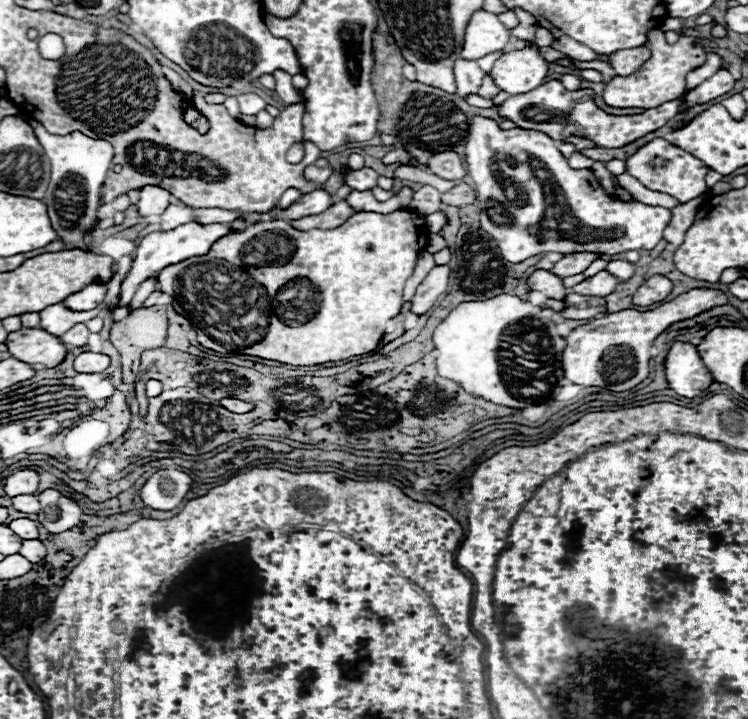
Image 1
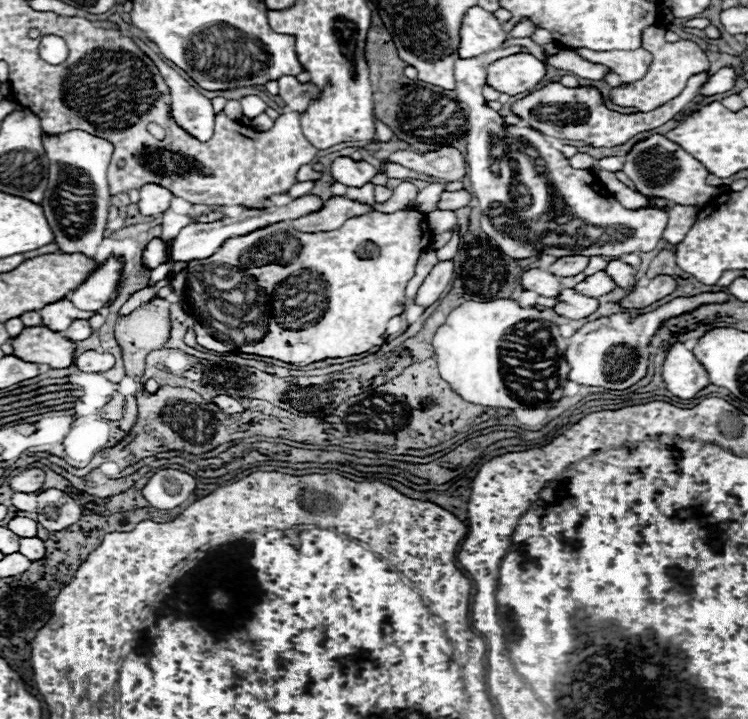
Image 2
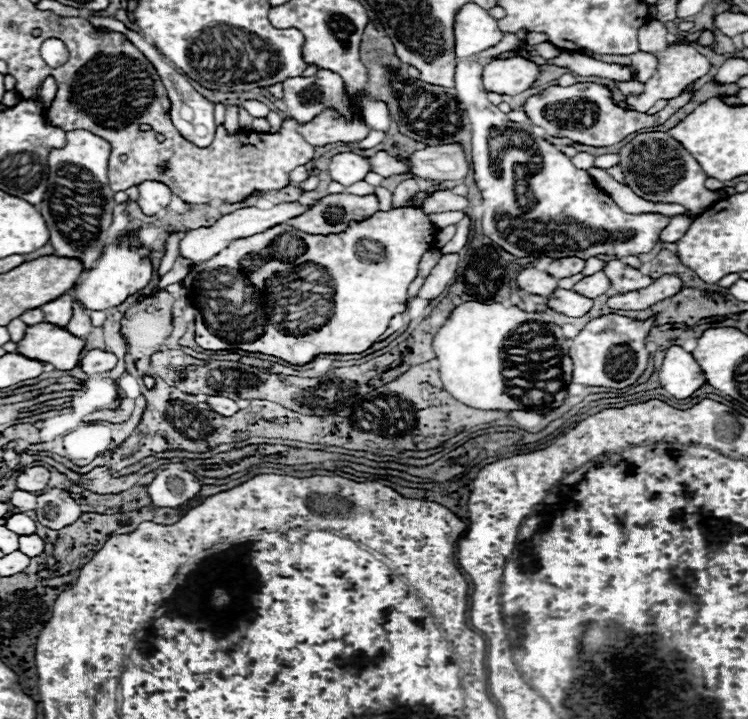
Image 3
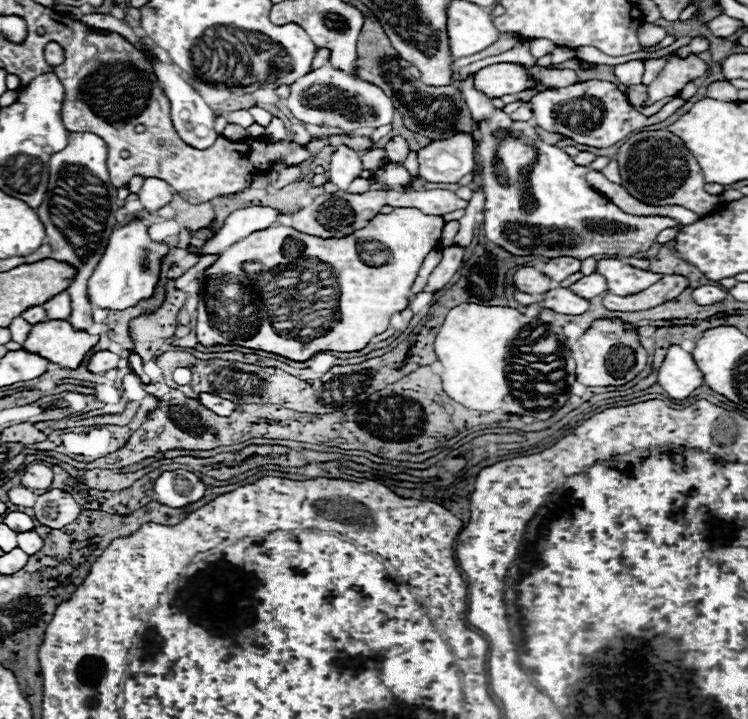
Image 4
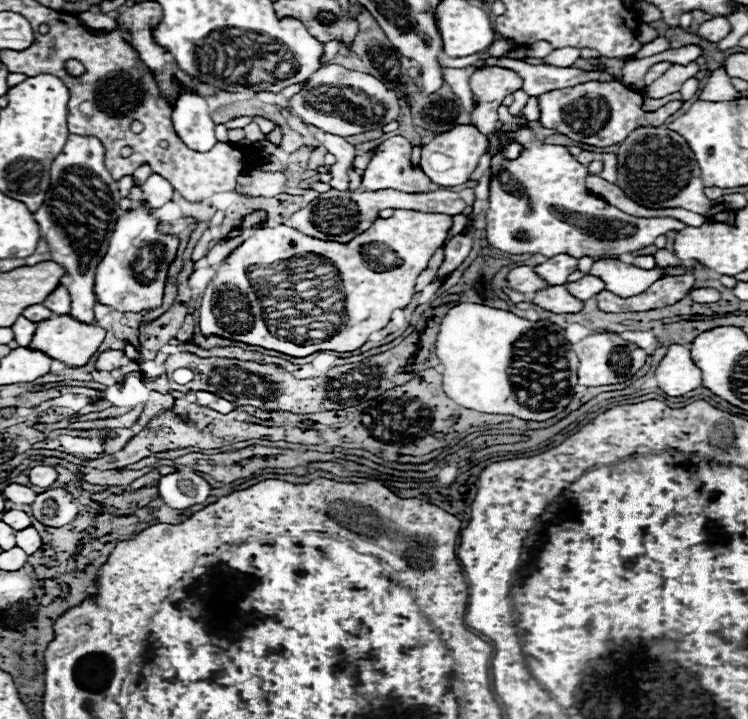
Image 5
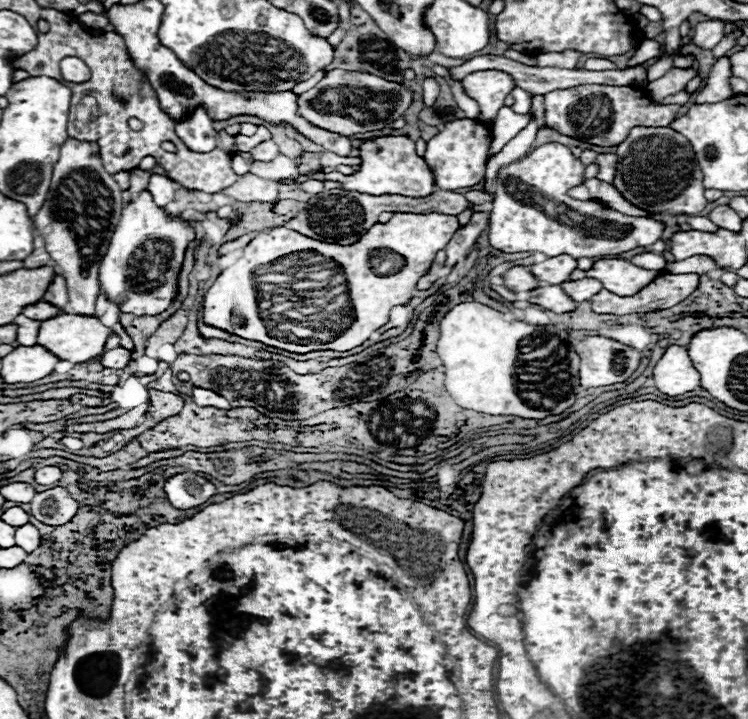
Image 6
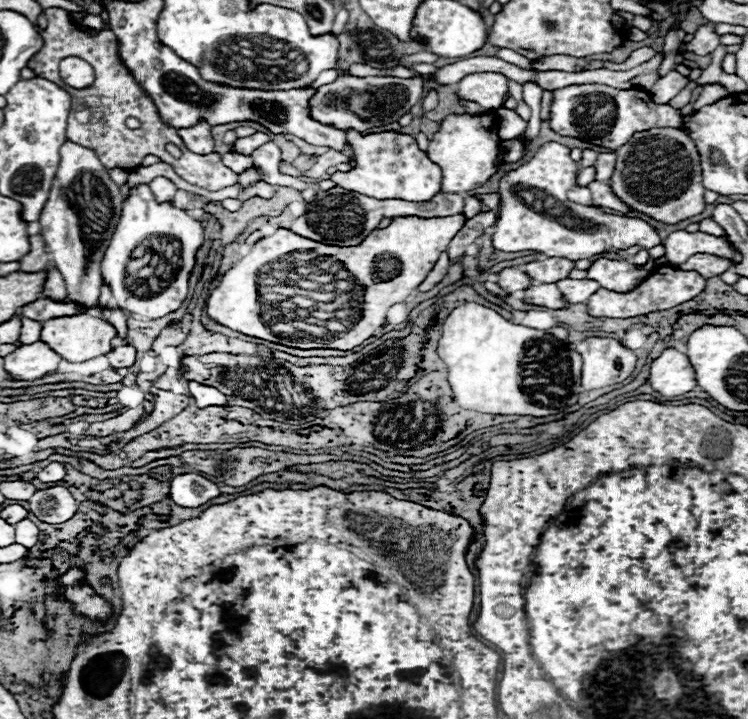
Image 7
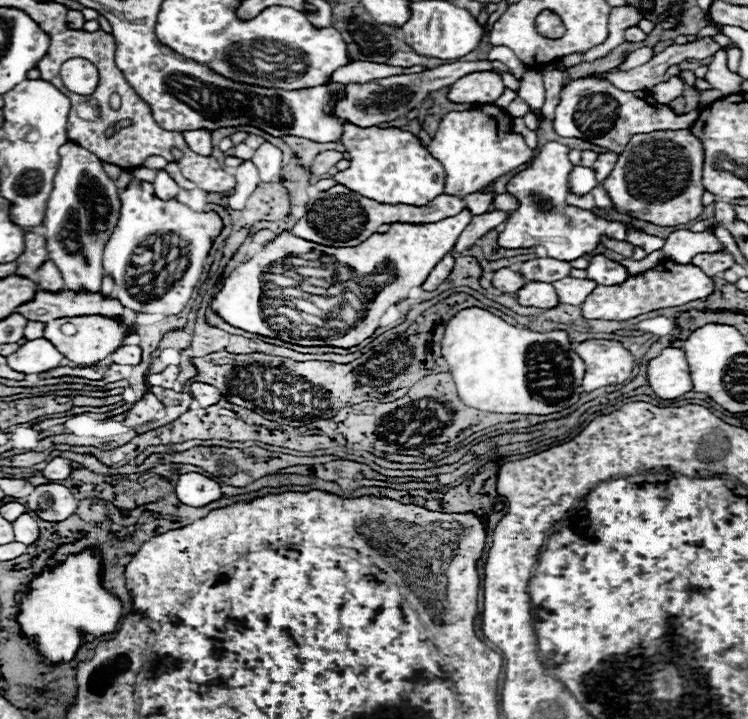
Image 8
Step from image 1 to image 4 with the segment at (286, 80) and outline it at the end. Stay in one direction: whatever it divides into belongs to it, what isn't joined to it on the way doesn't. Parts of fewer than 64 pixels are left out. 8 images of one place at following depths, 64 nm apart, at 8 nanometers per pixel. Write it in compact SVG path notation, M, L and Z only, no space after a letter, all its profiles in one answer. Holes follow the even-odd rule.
M328 64L290 84L288 110L306 124L336 128L342 134L348 134L358 128L374 130L384 124L390 124L394 118L394 106L380 88L364 82L362 78L352 78L342 70L334 70Z

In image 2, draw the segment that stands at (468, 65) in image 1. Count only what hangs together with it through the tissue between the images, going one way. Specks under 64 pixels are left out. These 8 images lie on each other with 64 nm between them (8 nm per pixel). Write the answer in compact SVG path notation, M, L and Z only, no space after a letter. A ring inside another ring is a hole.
M458 58L454 64L456 76L456 96L460 102L468 104L470 114L470 132L466 146L466 164L468 176L472 182L472 192L478 198L482 208L482 230L496 240L498 248L514 258L530 256L612 256L618 258L630 252L650 252L662 238L662 232L668 224L668 212L662 208L638 208L628 210L600 184L600 180L590 170L576 170L568 164L568 158L562 156L538 130L528 126L504 126L504 118L484 106L482 86L486 82L486 68L478 58Z

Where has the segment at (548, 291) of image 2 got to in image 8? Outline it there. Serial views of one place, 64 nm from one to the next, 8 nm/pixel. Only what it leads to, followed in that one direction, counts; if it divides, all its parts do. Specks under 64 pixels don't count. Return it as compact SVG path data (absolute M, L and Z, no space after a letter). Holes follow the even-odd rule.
M502 268L498 272L494 272L494 280L492 286L500 292L518 292L528 280L524 280L524 276L520 276L520 272L510 270L510 268Z

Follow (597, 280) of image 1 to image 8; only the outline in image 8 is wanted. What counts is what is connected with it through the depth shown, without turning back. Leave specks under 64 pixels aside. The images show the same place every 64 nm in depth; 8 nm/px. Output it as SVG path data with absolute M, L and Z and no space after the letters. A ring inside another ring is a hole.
M570 276L564 280L558 280L554 286L560 296L560 302L572 304L572 306L584 304L588 294L592 294L592 290L596 288L596 284L592 284L592 280L586 280L586 278L580 280L580 278L570 278Z

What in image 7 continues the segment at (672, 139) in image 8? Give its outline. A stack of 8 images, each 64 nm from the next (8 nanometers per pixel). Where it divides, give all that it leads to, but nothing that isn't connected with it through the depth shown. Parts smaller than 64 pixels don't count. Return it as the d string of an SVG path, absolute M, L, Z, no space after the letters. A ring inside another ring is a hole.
M652 128L636 132L624 146L616 150L616 168L610 188L632 210L648 214L660 222L676 224L704 210L704 186L700 170L700 154L688 134L678 128Z

